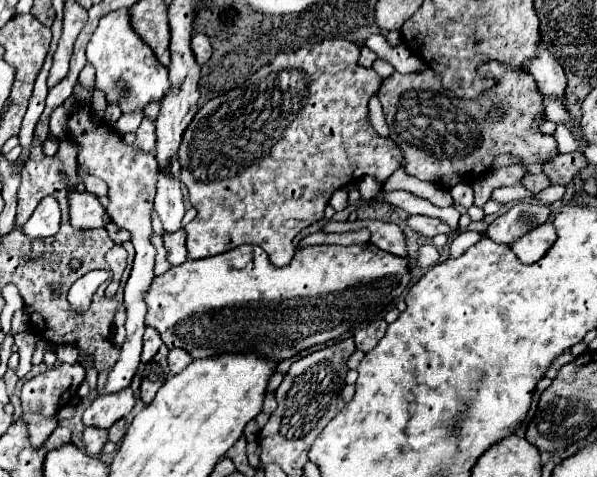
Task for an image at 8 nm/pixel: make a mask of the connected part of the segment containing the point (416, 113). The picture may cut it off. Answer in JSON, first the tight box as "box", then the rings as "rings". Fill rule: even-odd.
{"box":[378,63,558,189],"rings":[[[498,63],[496,77],[498,77],[500,85],[494,87],[494,91],[490,91],[490,95],[484,95],[476,101],[460,101],[454,95],[450,95],[450,91],[446,91],[442,87],[438,75],[430,67],[426,67],[422,73],[410,73],[410,75],[392,73],[388,79],[384,79],[384,83],[378,91],[378,97],[380,97],[384,117],[386,117],[386,123],[390,129],[390,139],[402,149],[402,153],[406,157],[404,169],[408,175],[414,175],[422,181],[444,185],[446,189],[450,189],[456,183],[474,183],[478,177],[482,177],[482,173],[486,173],[492,167],[492,163],[498,155],[514,155],[514,157],[522,159],[524,165],[538,165],[538,163],[542,165],[558,155],[556,139],[552,135],[540,135],[532,129],[532,123],[538,117],[538,113],[544,113],[542,95],[536,87],[534,77],[528,71],[514,71],[502,63]],[[502,95],[506,95],[506,99],[510,99],[508,115],[498,127],[490,127],[484,121],[484,115],[498,103],[498,99],[502,99]]]}

